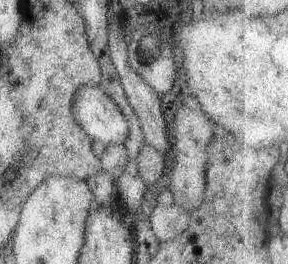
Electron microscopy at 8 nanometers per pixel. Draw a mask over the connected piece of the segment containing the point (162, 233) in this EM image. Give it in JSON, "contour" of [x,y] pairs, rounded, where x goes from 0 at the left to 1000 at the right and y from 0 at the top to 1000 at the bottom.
{"contour":[[[549,769],[517,818],[521,867],[559,928],[625,890],[653,860],[660,807],[625,799],[601,769]]]}

